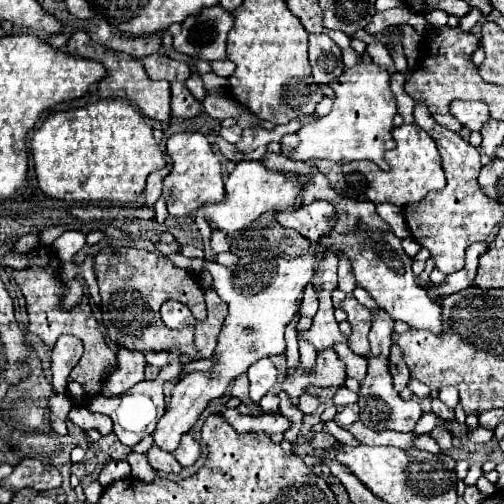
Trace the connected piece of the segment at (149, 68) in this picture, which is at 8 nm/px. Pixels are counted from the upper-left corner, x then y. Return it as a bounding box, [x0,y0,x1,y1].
[143,53,191,83]

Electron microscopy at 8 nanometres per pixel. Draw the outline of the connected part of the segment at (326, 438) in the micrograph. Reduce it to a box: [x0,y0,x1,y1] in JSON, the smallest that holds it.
[309,433,337,449]

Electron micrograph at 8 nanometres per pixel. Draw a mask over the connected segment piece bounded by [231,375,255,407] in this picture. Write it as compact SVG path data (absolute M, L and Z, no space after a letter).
M239 375L239 377L233 381L231 396L237 397L237 399L239 399L243 405L247 405L247 407L253 407L253 405L255 405L255 403L251 401L249 393L247 393L247 375Z

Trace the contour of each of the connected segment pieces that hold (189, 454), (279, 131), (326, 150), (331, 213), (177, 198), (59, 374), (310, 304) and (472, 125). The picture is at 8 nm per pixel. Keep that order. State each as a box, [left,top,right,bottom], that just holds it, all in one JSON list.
[[171,435,201,465],[235,121,299,159],[287,55,397,171],[277,201,337,243],[163,131,225,215],[51,335,83,393],[299,285,317,317],[451,101,491,131]]

